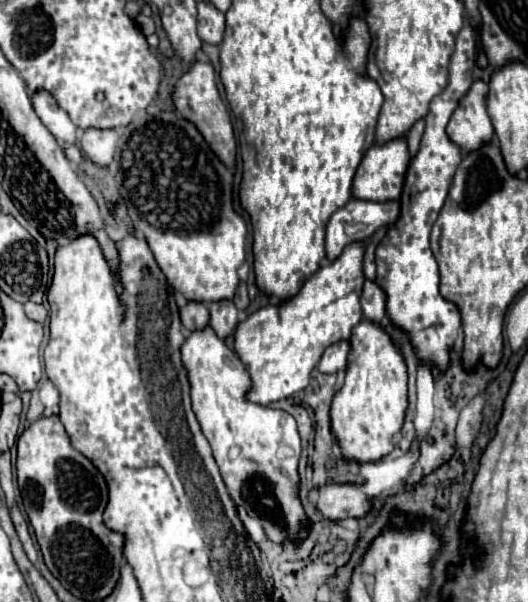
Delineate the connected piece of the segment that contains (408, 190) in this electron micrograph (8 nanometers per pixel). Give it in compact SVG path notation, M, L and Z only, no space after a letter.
M462 28L450 60L448 86L430 104L420 150L406 172L406 182L400 196L400 218L376 248L376 284L386 294L386 314L396 328L408 334L418 362L438 368L438 372L446 372L450 366L450 350L454 348L460 330L460 312L438 292L438 264L430 250L430 228L444 204L452 176L462 162L460 148L446 136L446 124L474 82L472 68L474 36L470 36L470 28Z

